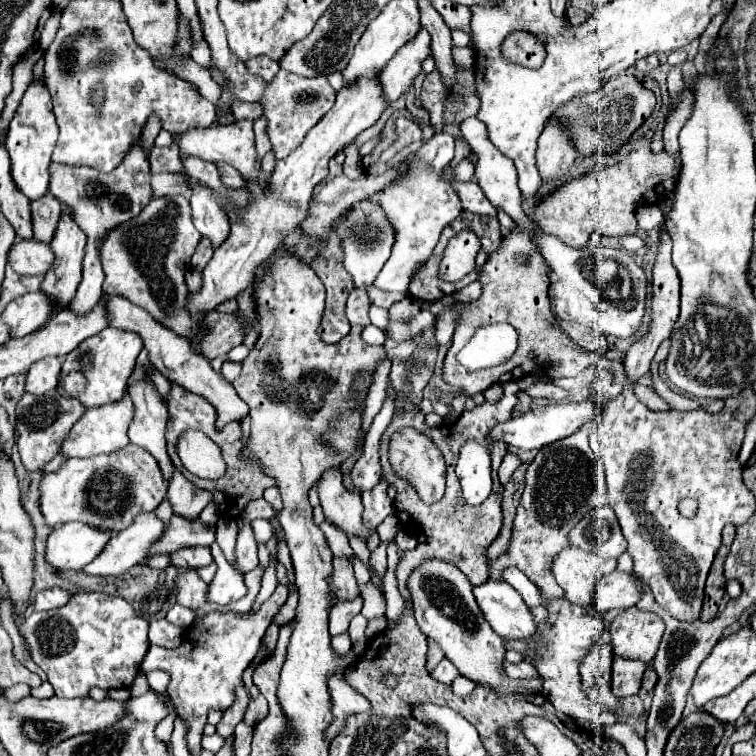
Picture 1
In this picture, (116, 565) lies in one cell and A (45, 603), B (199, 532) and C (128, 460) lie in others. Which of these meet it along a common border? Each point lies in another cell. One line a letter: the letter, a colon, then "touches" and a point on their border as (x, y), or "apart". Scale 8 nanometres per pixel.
A: apart
B: touches (156, 540)
C: touches (134, 520)

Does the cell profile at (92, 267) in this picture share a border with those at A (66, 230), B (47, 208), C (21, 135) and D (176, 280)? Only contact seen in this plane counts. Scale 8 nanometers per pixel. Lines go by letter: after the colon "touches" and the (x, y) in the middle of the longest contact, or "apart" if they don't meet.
A: touches (84, 249)
B: touches (55, 197)
C: touches (50, 176)
D: touches (107, 236)

